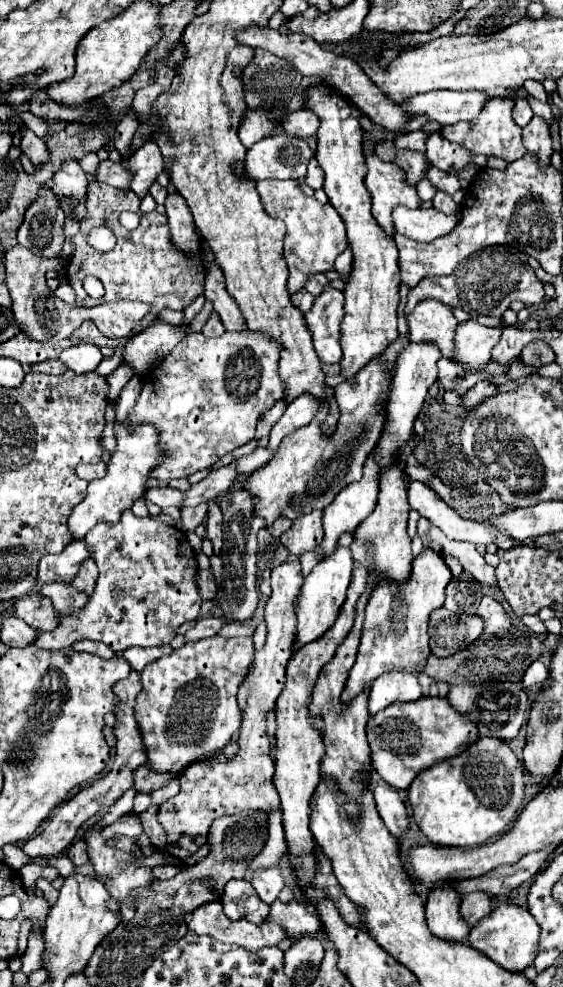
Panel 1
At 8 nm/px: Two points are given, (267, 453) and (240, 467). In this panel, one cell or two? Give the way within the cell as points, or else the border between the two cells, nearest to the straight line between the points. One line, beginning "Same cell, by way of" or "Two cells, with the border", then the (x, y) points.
Same cell, by way of (253, 462)

